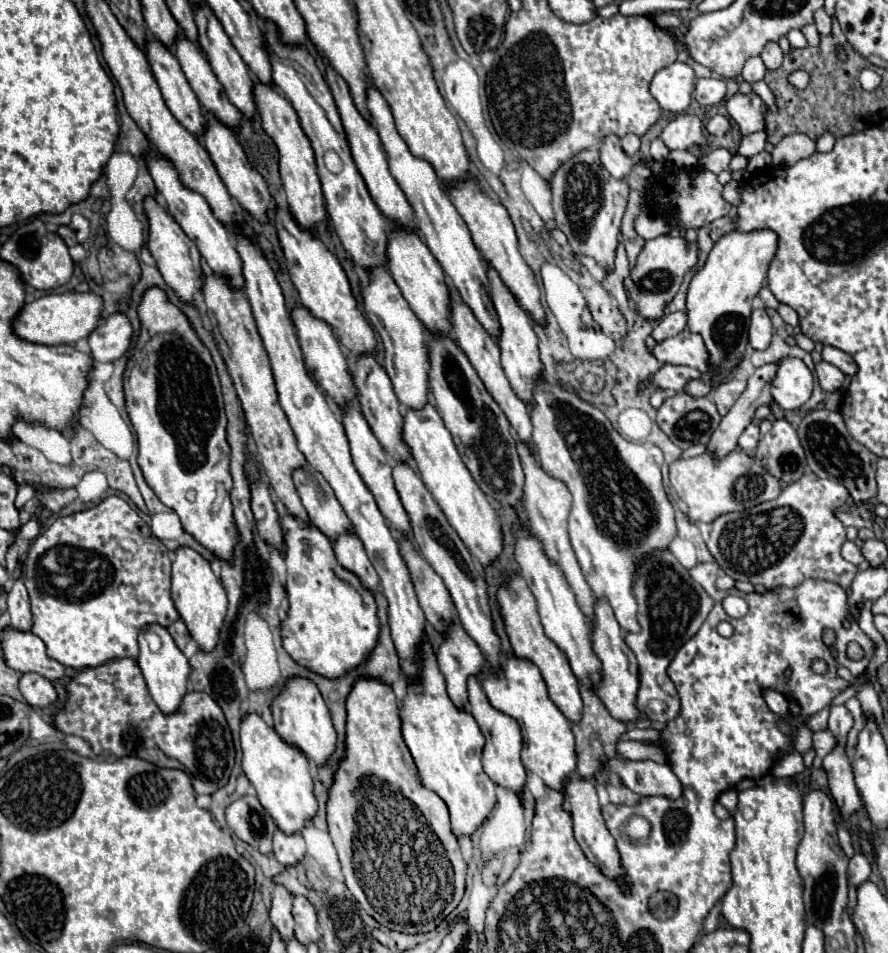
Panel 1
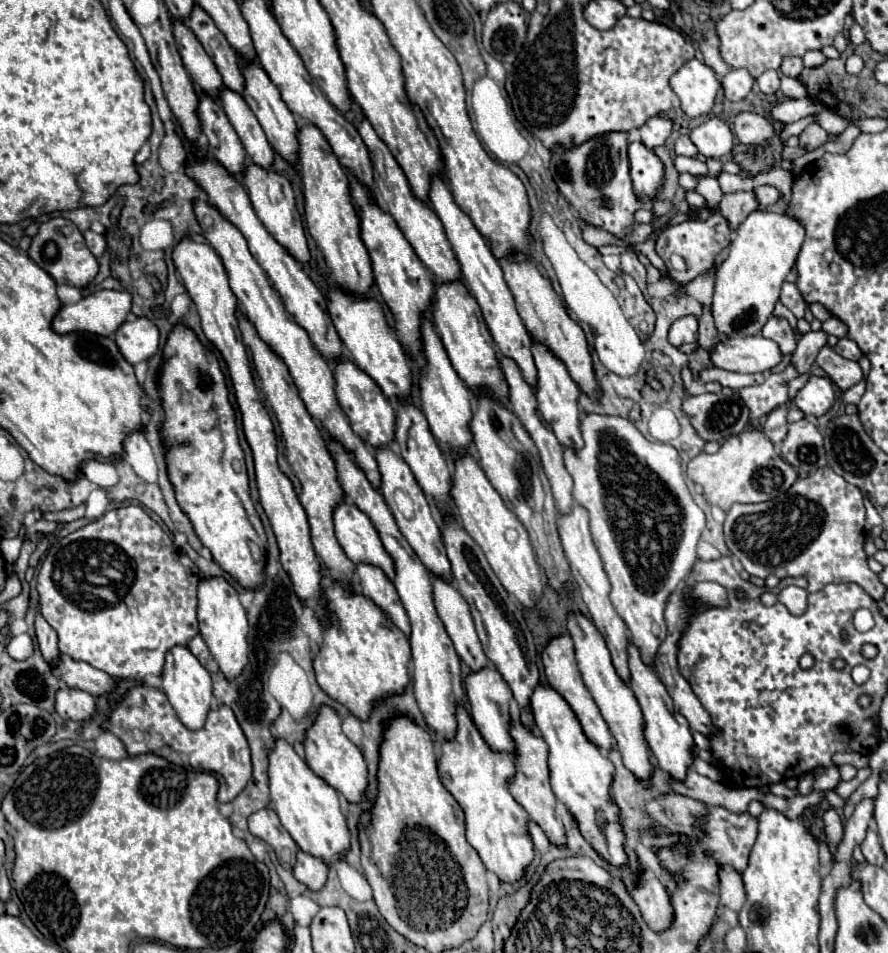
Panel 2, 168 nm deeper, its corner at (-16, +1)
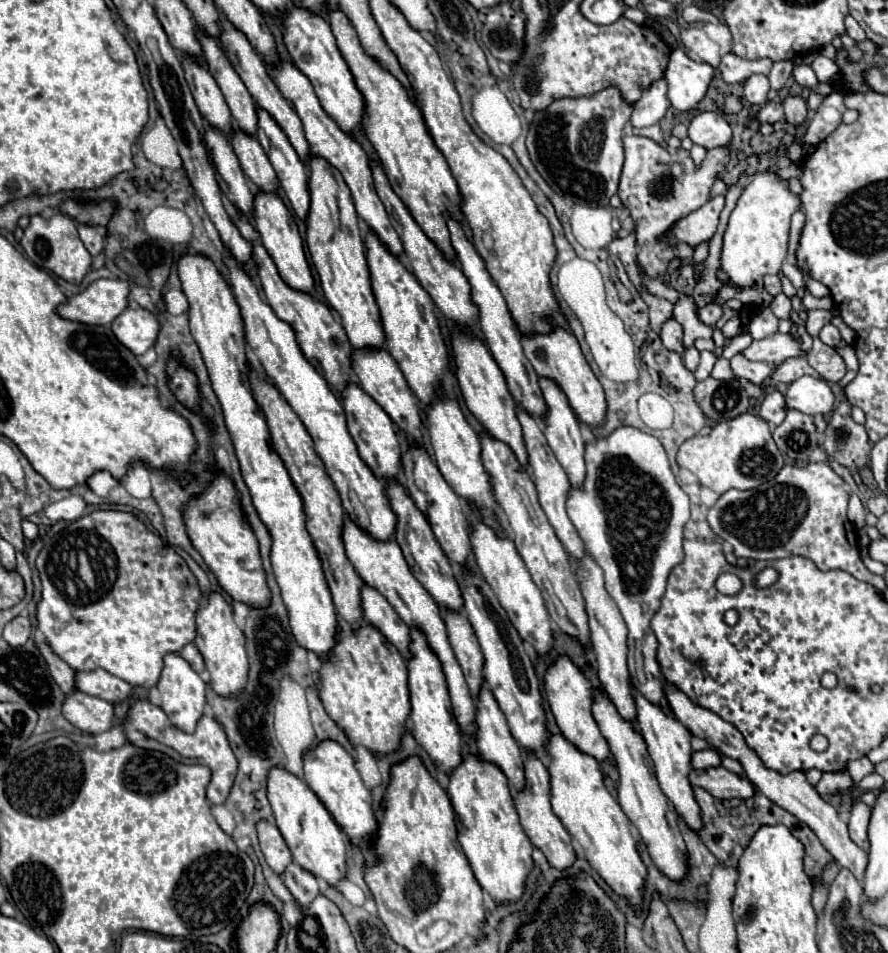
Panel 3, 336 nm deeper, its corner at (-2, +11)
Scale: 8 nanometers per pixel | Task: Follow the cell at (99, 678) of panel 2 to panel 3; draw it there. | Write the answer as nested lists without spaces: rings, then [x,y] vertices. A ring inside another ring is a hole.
[[[104,669],[94,671],[76,671],[76,687],[82,693],[100,697],[110,703],[120,703],[132,693],[132,685],[114,677],[112,673]]]

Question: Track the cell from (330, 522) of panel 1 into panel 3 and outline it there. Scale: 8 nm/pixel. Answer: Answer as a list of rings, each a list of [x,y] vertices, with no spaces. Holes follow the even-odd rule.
[[[348,515],[344,519],[344,527],[342,527],[342,541],[344,541],[346,557],[350,559],[350,563],[358,571],[358,575],[388,599],[388,603],[396,609],[396,613],[400,615],[400,619],[408,627],[418,627],[426,635],[432,651],[442,661],[444,675],[448,681],[448,691],[452,697],[454,717],[466,733],[474,733],[474,699],[470,695],[470,689],[468,689],[464,675],[462,675],[462,669],[452,653],[450,643],[448,643],[448,635],[446,635],[446,627],[444,627],[444,621],[440,615],[440,607],[432,599],[432,595],[422,587],[422,583],[410,573],[410,567],[402,555],[402,549],[398,547],[398,543],[394,539],[378,541],[378,539],[370,537],[370,533],[362,533],[362,529],[358,529],[358,525],[354,525],[354,521]]]

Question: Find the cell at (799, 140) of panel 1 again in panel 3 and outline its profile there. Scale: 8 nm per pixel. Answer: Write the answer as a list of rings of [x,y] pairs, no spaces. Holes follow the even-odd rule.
[[[786,97],[782,105],[784,105],[784,117],[786,117],[788,125],[800,127],[806,123],[808,107],[806,107],[806,101],[802,97]]]

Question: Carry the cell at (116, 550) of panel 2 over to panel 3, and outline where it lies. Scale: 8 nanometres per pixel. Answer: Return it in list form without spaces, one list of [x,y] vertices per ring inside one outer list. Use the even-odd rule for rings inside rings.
[[[96,509],[90,515],[84,515],[76,521],[72,521],[70,525],[66,525],[66,529],[62,529],[60,533],[54,535],[54,539],[50,539],[42,551],[36,557],[36,569],[40,573],[40,581],[42,581],[42,599],[36,605],[36,619],[38,619],[38,629],[44,633],[46,641],[50,641],[50,647],[54,649],[54,653],[58,653],[58,657],[62,657],[72,669],[76,671],[90,671],[90,669],[106,669],[108,673],[124,679],[130,685],[142,685],[142,687],[154,687],[158,683],[160,677],[160,669],[162,669],[162,657],[166,653],[178,653],[186,643],[194,641],[196,637],[196,623],[194,623],[194,613],[200,607],[202,601],[202,593],[200,587],[196,583],[196,577],[190,573],[186,561],[174,551],[174,549],[164,549],[164,541],[146,529],[146,525],[128,511],[114,511],[114,509]]]

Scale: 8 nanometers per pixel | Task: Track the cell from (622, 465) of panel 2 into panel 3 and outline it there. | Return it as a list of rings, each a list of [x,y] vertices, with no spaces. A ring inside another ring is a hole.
[[[620,425],[610,435],[598,437],[596,443],[586,443],[586,479],[580,487],[570,487],[566,509],[572,525],[576,527],[580,539],[584,541],[586,553],[602,567],[606,579],[606,591],[620,609],[624,623],[628,627],[628,671],[632,683],[638,691],[652,703],[662,705],[664,701],[664,677],[656,661],[656,637],[650,629],[650,619],[658,601],[666,589],[666,579],[670,571],[682,563],[684,551],[684,525],[690,519],[688,495],[676,483],[666,451],[662,443],[648,433],[642,433],[636,427]]]

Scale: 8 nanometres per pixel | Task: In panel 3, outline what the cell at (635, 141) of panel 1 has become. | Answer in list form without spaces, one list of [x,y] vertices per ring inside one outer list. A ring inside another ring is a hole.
[[[656,81],[650,85],[644,93],[642,99],[634,103],[634,111],[630,117],[630,123],[634,127],[650,127],[656,125],[668,109],[668,97],[666,97],[666,81]]]

